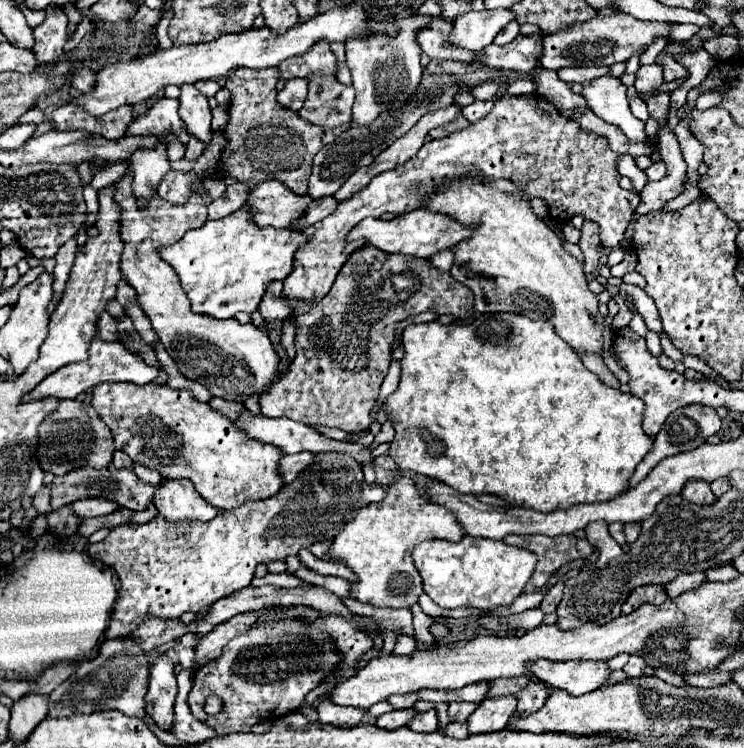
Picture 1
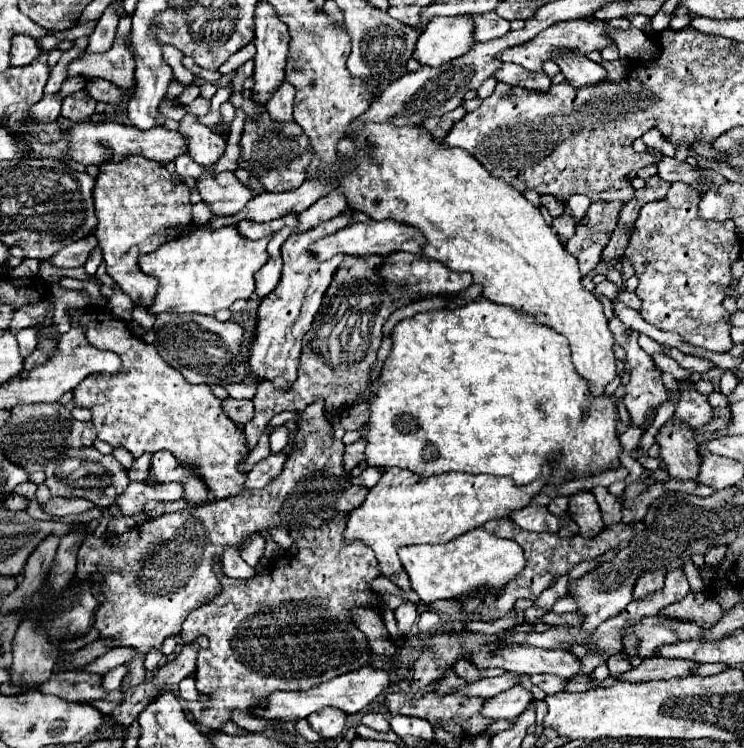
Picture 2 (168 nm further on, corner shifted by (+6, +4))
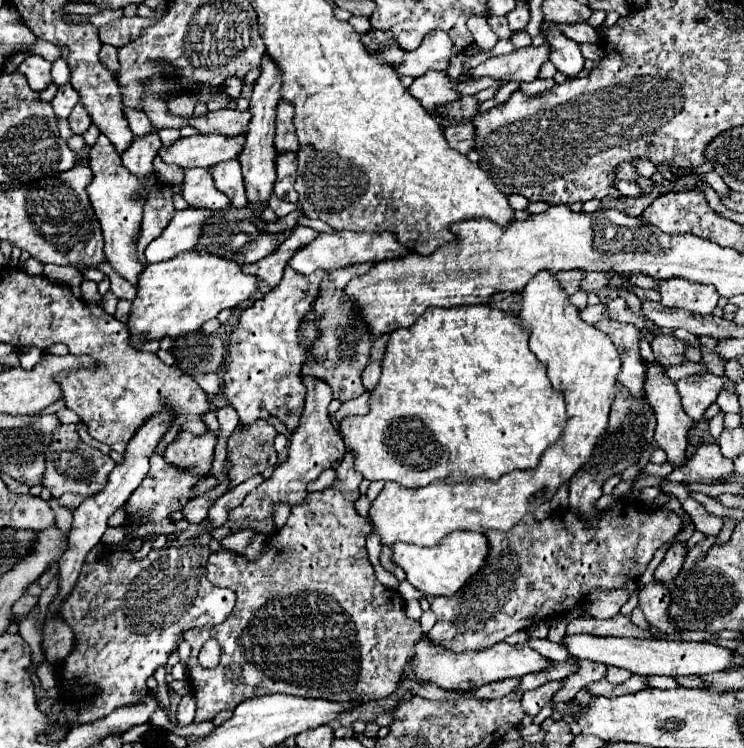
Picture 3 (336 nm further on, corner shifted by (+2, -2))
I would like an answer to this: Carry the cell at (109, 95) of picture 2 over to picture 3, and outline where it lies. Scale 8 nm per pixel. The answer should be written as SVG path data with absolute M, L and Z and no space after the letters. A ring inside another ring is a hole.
M124 106L124 116L126 116L126 120L128 120L130 130L132 130L136 136L148 134L148 130L154 130L154 126L148 122L148 118L142 114L142 110L126 108L126 106Z

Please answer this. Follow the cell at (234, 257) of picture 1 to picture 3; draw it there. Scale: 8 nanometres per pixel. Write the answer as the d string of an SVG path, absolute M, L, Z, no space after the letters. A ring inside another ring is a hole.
M190 250L158 264L146 264L128 320L132 344L138 346L142 340L188 334L198 330L206 320L216 318L224 308L236 308L240 302L252 298L258 290L258 278L244 274L242 268L244 264L214 256L208 250Z

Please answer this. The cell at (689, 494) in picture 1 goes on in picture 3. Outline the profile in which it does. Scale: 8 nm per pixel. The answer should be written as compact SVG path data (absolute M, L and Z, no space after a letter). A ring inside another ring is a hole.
M648 364L648 376L646 376L644 390L646 390L646 398L648 398L652 410L654 410L656 418L658 418L658 426L656 426L656 432L654 432L654 440L668 454L668 464L672 464L674 468L678 468L678 466L682 466L686 462L688 432L694 426L694 420L688 418L688 414L684 412L682 402L680 402L680 394L676 390L674 382L664 374L664 368L656 368L656 366Z

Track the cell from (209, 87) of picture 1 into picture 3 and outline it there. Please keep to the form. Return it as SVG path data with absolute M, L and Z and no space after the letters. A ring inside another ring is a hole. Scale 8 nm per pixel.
M186 92L176 96L174 100L168 100L168 110L172 110L172 114L180 114L180 116L192 116L194 106L196 106L196 96Z

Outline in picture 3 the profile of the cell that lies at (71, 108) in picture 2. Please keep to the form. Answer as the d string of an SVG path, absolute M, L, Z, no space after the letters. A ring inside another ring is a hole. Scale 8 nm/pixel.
M78 102L72 110L72 114L68 116L68 122L70 122L70 128L74 134L84 134L88 130L88 126L92 124L92 118L90 118L88 110Z

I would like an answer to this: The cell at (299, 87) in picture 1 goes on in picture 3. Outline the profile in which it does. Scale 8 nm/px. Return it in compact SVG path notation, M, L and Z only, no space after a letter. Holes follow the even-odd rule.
M280 100L278 104L278 116L276 116L276 136L274 136L274 146L276 150L292 150L298 152L298 138L296 138L296 128L294 128L294 106L288 104L286 100Z

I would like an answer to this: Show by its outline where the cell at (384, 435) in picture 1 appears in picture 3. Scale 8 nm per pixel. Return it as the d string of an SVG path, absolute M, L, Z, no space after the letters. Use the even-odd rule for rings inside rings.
M346 452L338 466L340 484L322 492L312 492L304 506L294 506L288 522L268 536L266 550L256 562L248 562L244 556L220 550L210 556L206 566L208 580L216 586L226 586L236 592L236 606L232 614L218 626L200 626L184 632L184 640L192 646L188 658L188 676L192 694L198 702L194 722L212 720L218 712L234 710L242 700L264 694L292 694L308 698L328 700L378 700L390 696L398 686L398 676L406 662L412 660L416 644L424 636L420 622L408 620L404 614L404 600L396 590L382 586L372 570L366 550L366 538L372 530L368 518L362 518L354 510L354 502L360 496L358 484L362 476L354 470L354 454ZM206 640L218 640L222 648L220 664L214 670L206 670L198 664L198 652Z

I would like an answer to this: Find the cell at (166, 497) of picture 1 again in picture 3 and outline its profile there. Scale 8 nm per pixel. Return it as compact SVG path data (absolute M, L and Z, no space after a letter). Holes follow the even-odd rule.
M212 432L202 436L178 434L178 438L166 446L164 460L184 472L192 472L204 478L212 470L214 446L216 446L216 436Z

